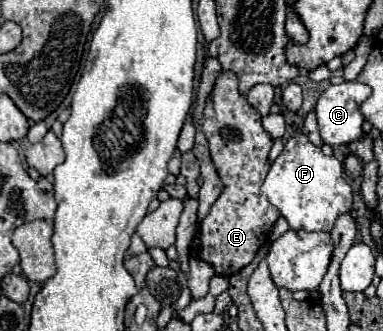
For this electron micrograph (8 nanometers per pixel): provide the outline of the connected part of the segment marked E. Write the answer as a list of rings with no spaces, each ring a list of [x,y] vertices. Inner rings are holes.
[[[222,73],[214,85],[214,93],[204,107],[202,129],[210,143],[212,161],[224,183],[224,191],[210,207],[210,213],[200,221],[200,247],[192,251],[192,257],[210,263],[216,275],[230,277],[246,267],[260,245],[270,233],[280,211],[260,191],[266,173],[270,171],[268,153],[274,139],[264,131],[258,111],[254,111],[246,97],[238,93],[238,77],[234,73]]]

